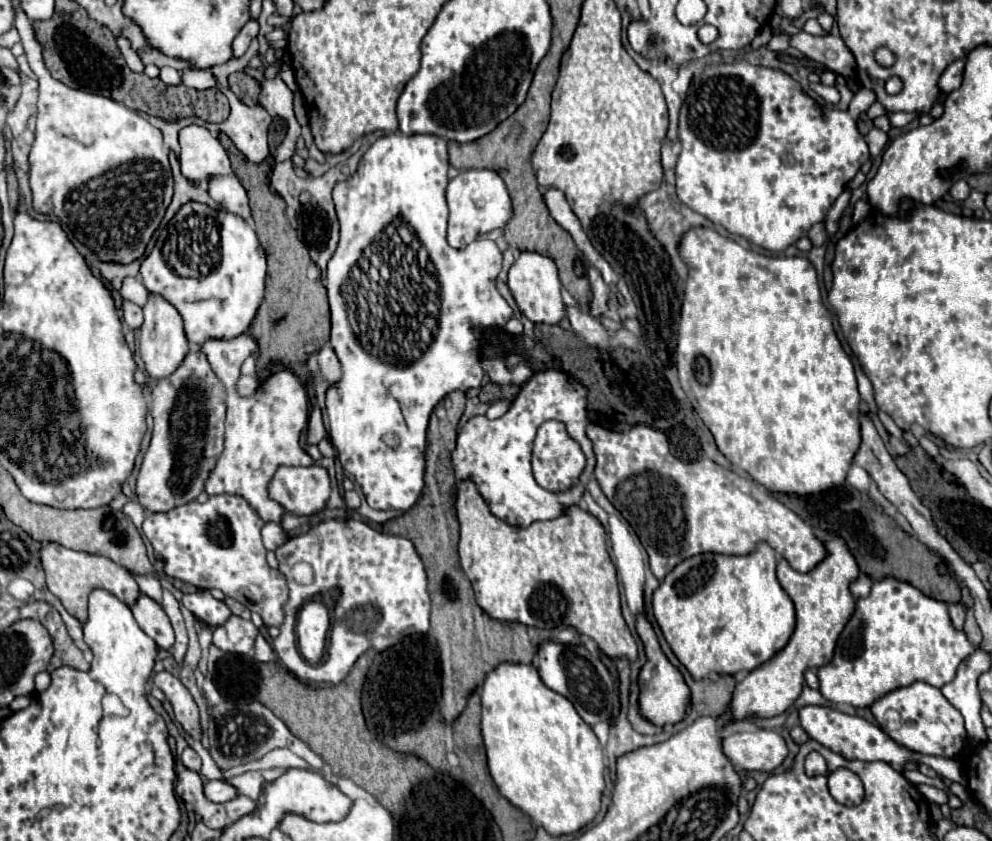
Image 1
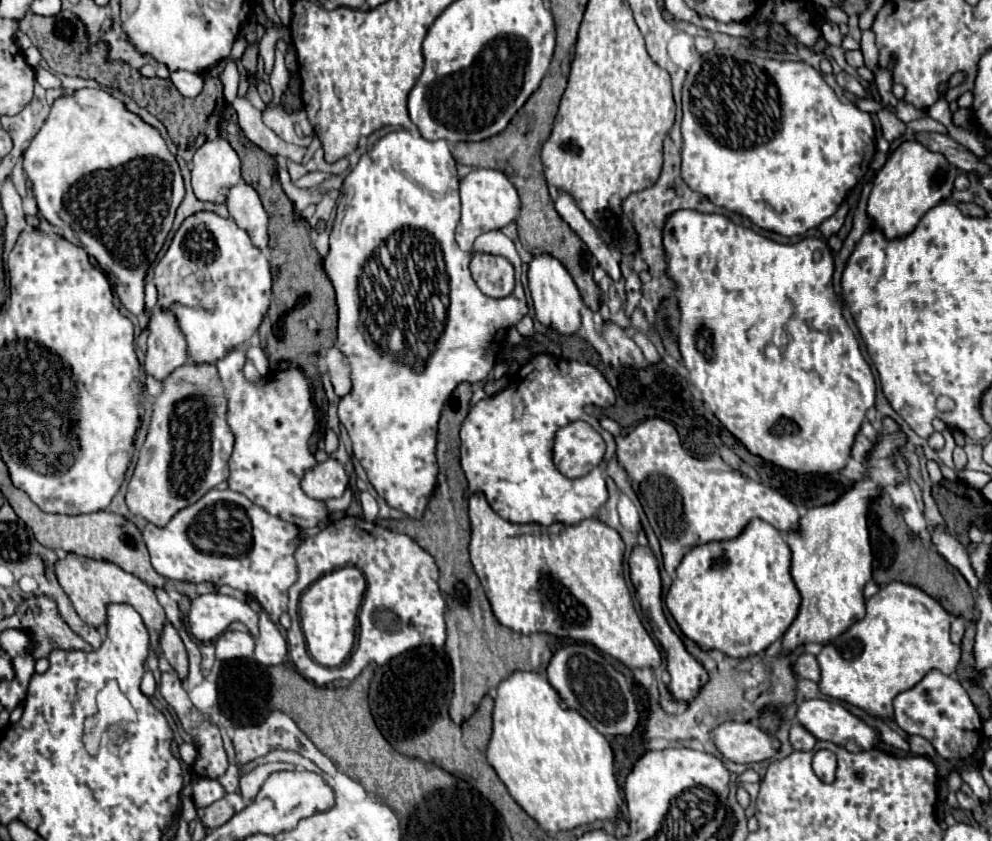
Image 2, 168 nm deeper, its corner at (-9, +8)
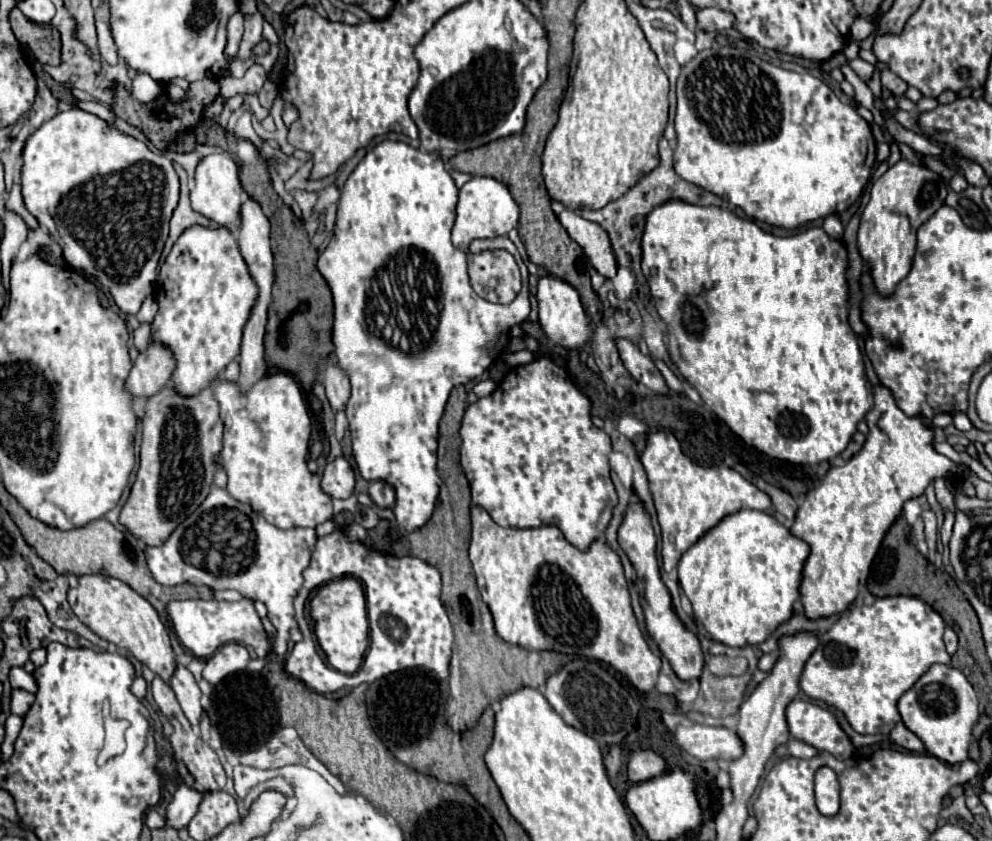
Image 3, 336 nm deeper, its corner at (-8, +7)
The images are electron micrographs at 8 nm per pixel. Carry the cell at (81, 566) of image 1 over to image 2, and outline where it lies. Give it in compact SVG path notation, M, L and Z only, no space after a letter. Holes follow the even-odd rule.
M67 553L63 559L57 559L55 565L55 575L59 579L59 585L71 599L77 615L91 627L101 627L105 625L105 609L109 603L131 603L137 613L143 617L143 623L149 627L151 633L151 647L157 645L159 639L159 629L165 623L165 611L157 601L157 595L151 585L141 581L139 577L123 571L111 561L97 561L97 559L83 559L75 553Z

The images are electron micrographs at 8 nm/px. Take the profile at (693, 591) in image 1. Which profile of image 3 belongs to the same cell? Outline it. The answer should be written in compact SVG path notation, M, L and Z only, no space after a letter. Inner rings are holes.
M744 508L724 516L682 554L678 582L710 638L736 648L762 644L792 616L808 554L810 546L792 536L774 514Z

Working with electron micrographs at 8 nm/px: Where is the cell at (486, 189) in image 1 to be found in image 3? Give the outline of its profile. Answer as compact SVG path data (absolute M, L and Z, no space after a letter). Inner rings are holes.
M474 176L460 188L456 204L456 220L452 228L452 242L456 248L468 250L468 244L476 238L496 238L508 234L512 228L516 228L518 220L519 206L510 196L508 188L494 178Z

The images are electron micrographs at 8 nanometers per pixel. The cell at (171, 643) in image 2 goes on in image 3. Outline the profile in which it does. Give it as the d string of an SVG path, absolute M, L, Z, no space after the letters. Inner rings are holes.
M178 664L172 680L170 680L170 688L174 690L188 722L196 728L200 724L200 718L202 718L202 704L200 704L200 698L202 698L202 692L194 680L194 676L182 666Z

